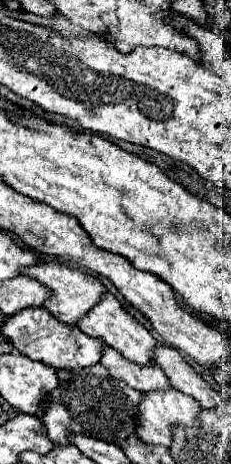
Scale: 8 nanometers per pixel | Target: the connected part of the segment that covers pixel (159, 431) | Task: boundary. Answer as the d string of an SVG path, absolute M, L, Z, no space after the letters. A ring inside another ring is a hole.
M174 388L168 390L150 390L144 392L144 400L140 400L140 430L138 438L146 444L172 444L172 426L196 426L196 414L200 414L200 406L196 400L180 394Z

